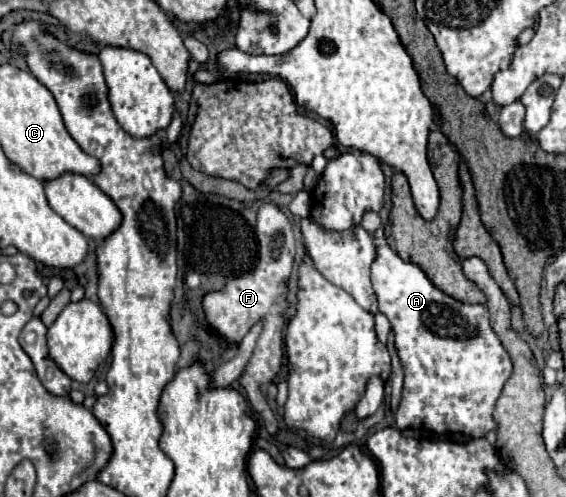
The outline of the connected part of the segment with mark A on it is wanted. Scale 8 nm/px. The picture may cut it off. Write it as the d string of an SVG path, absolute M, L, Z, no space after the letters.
M389 245L377 247L377 259L371 267L371 281L377 293L379 311L389 319L395 333L395 347L405 371L405 385L399 411L395 413L397 429L429 429L435 433L465 433L485 437L497 427L493 417L497 399L505 381L511 377L511 357L489 325L485 305L467 305L437 289L423 269L415 263L405 263Z

